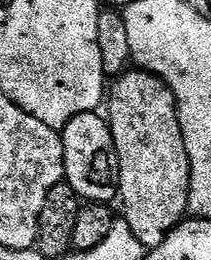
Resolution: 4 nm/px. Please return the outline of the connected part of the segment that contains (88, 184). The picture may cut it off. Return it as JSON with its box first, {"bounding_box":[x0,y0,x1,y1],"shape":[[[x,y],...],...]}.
{"bounding_box":[61,111,120,204],"shape":[[[89,111],[80,113],[68,121],[66,127],[61,128],[62,144],[64,145],[64,169],[66,170],[65,182],[78,194],[78,198],[86,203],[113,204],[118,199],[118,178],[120,177],[120,165],[116,157],[116,145],[112,141],[109,122],[101,119],[101,114]]]}

